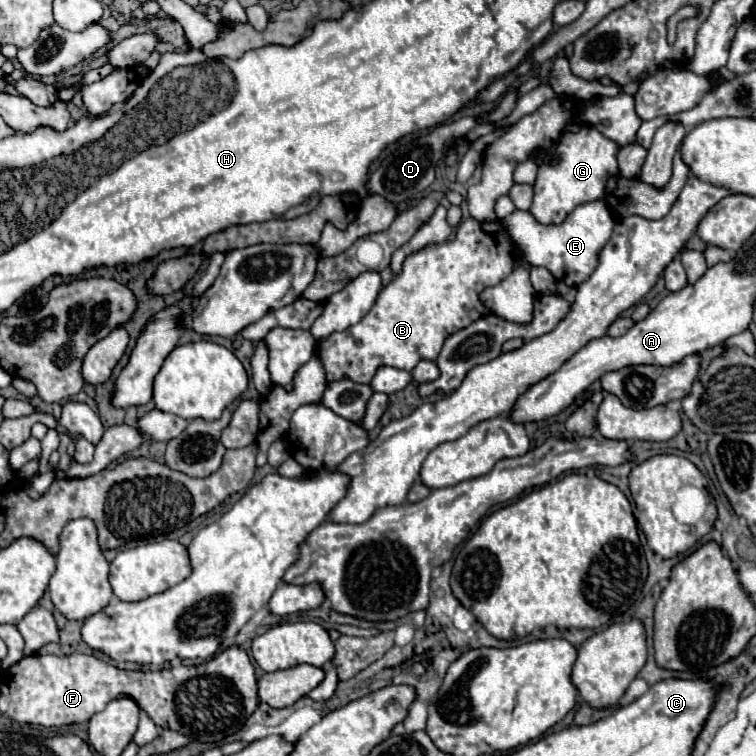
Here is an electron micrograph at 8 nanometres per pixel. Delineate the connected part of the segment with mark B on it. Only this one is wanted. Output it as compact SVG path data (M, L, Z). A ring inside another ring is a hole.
M474 217L464 219L458 225L456 237L440 245L428 245L406 257L402 271L380 291L370 313L356 325L342 333L332 333L328 339L318 343L316 353L320 355L328 381L350 377L358 383L370 383L380 365L412 371L418 361L434 361L444 345L444 339L452 333L468 327L476 319L488 315L488 307L482 303L480 293L486 287L498 285L516 269L516 243L508 235L502 221L476 221Z

